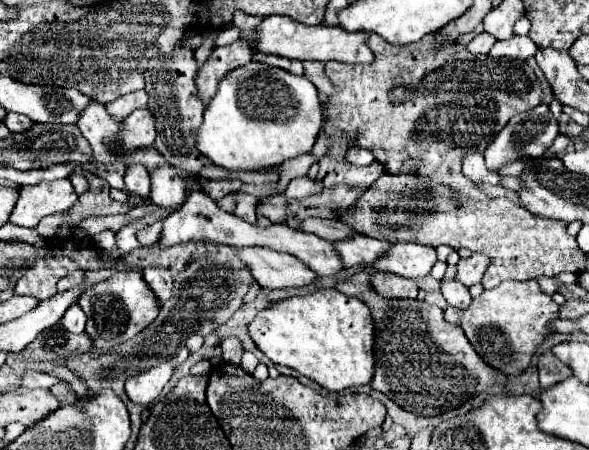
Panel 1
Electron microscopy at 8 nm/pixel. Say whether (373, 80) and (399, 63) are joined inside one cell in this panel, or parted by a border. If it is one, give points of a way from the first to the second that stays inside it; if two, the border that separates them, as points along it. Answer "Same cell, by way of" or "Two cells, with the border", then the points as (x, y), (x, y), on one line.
Same cell, by way of (384, 68)

